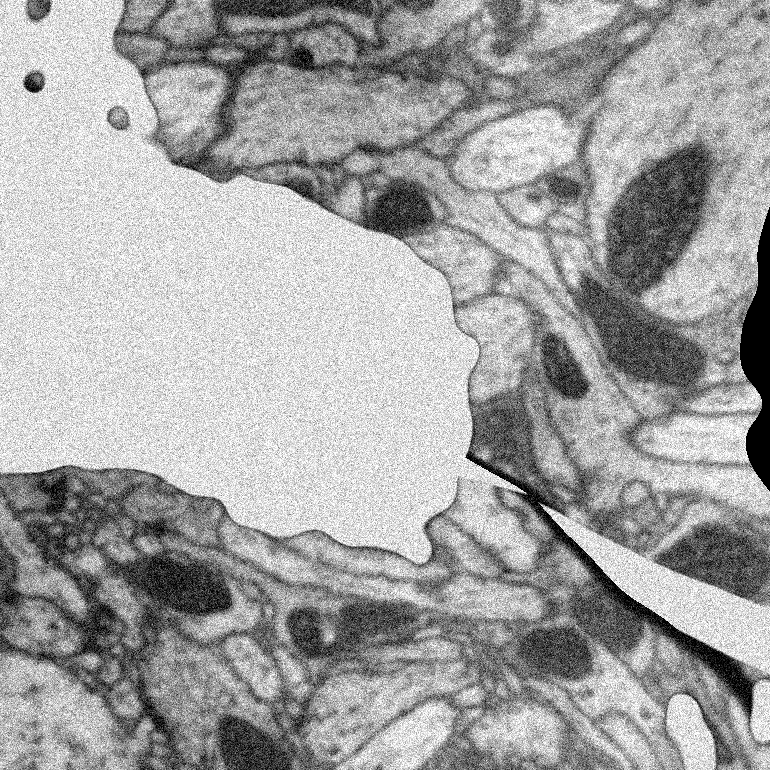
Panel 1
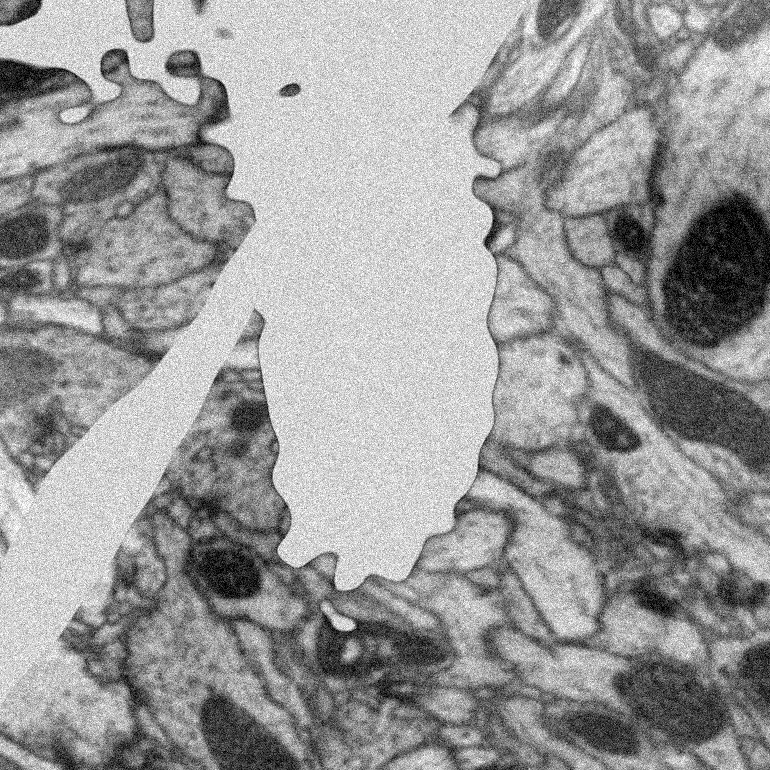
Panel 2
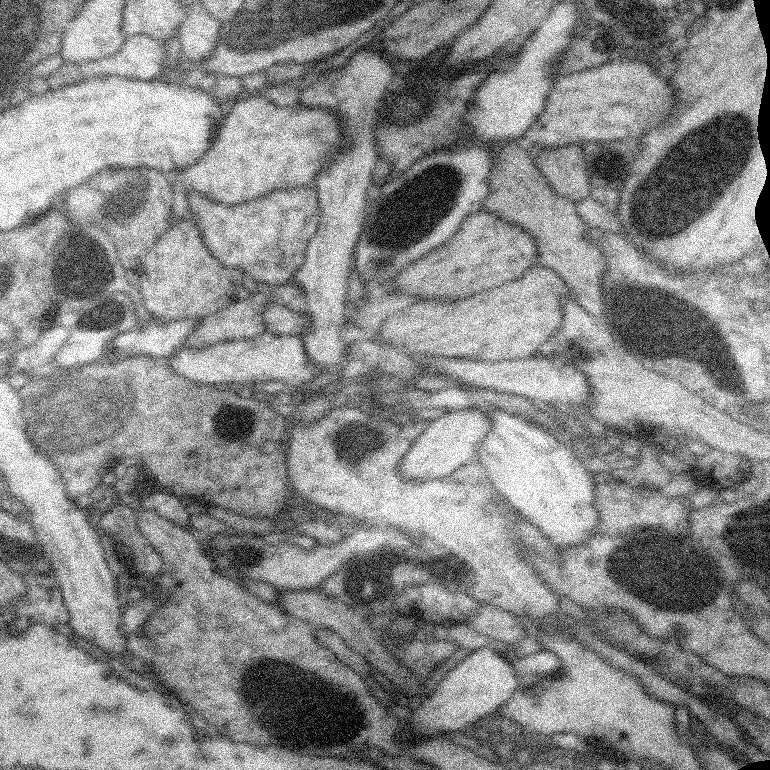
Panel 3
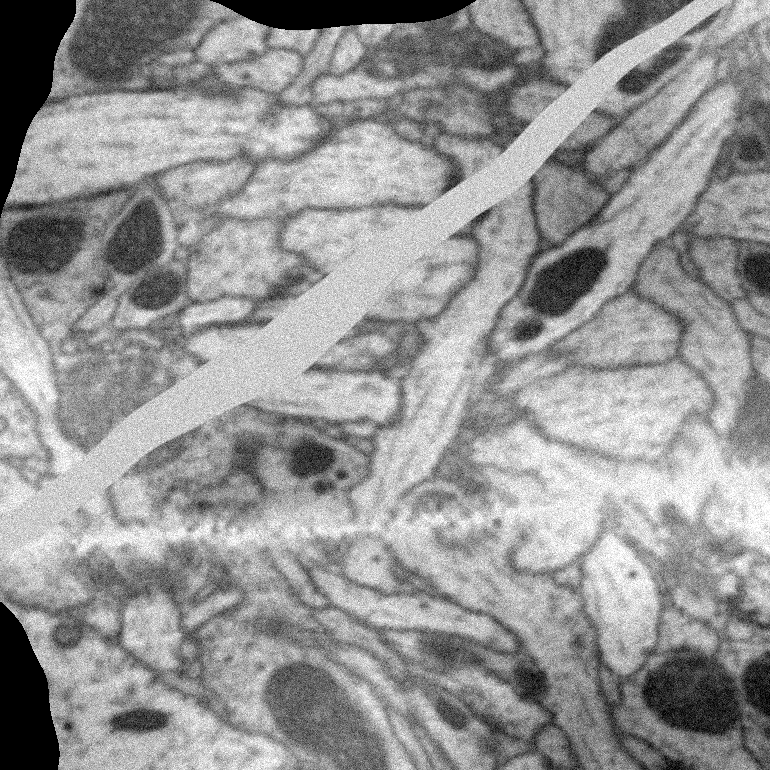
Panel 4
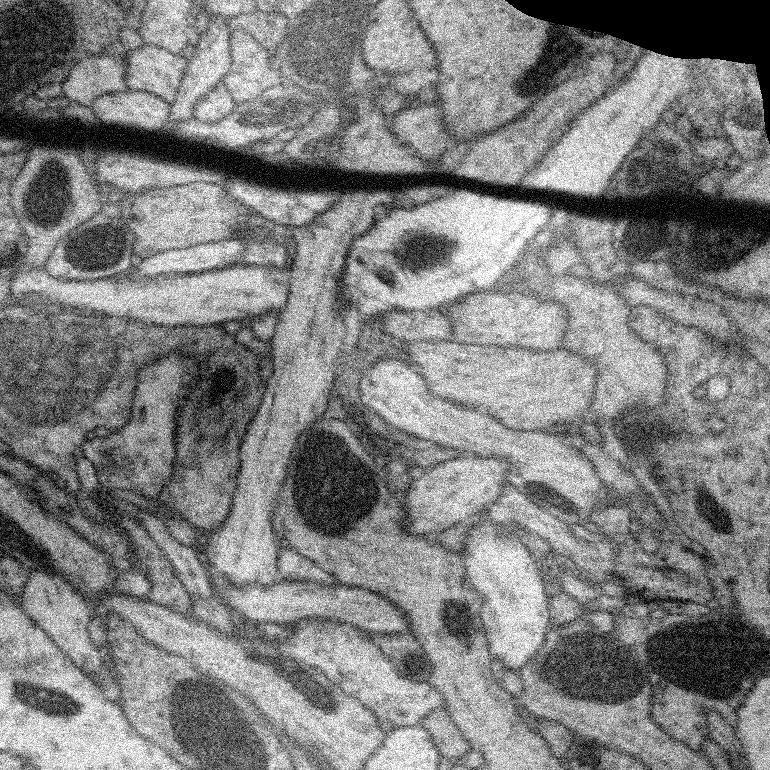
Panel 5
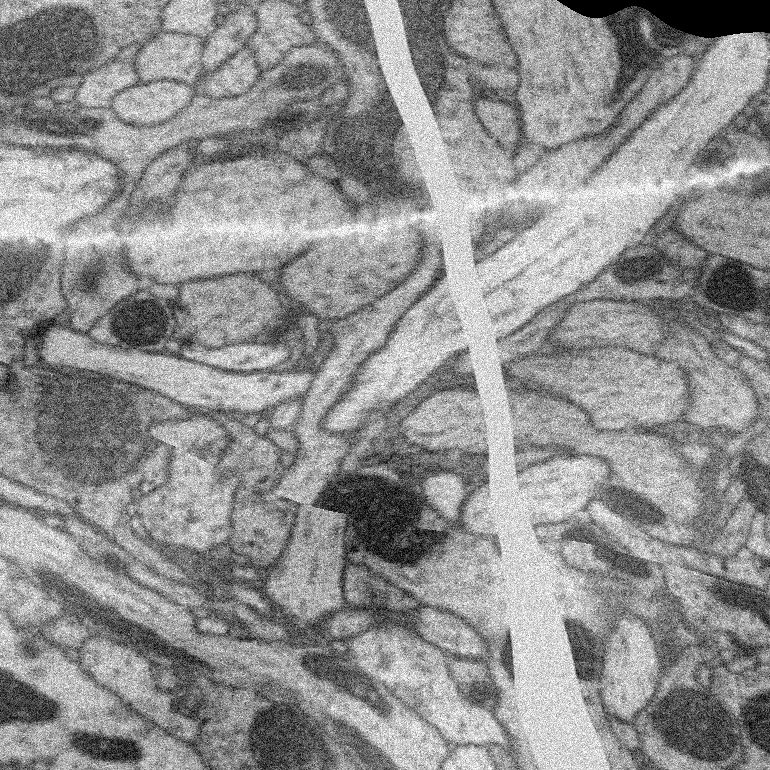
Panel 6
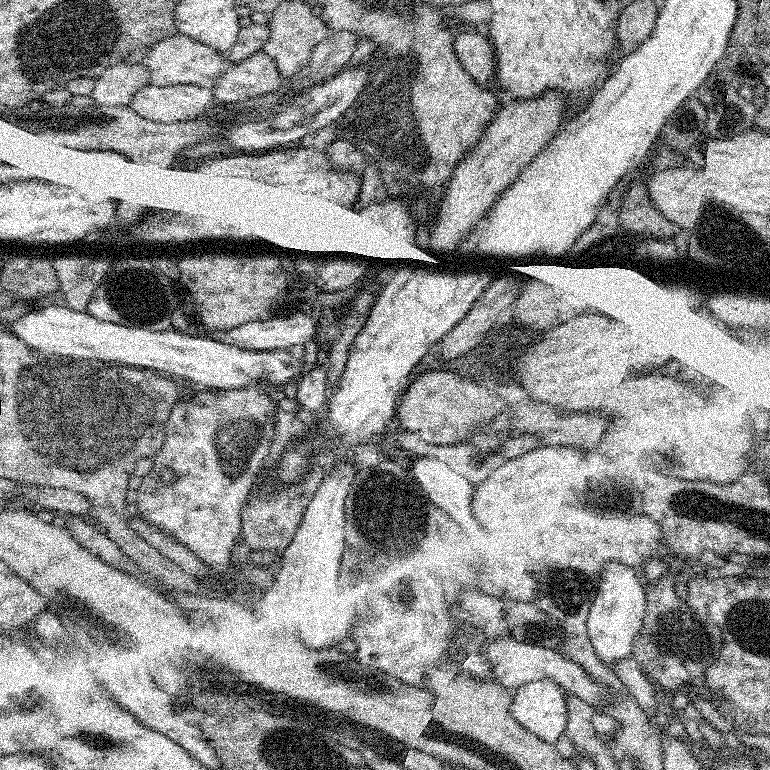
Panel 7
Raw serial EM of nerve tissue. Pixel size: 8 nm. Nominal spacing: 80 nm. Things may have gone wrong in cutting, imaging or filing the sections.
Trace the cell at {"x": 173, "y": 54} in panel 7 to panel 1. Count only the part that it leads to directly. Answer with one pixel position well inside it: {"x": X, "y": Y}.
{"x": 136, "y": 2}

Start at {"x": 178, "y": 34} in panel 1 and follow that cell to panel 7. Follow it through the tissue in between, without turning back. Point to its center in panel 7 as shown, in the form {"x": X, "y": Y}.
{"x": 256, "y": 77}

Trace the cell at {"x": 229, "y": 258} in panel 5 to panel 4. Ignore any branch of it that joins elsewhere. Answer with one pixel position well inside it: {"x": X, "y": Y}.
{"x": 224, "y": 310}

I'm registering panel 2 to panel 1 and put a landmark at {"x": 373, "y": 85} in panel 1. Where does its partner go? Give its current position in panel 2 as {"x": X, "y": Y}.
{"x": 494, "y": 130}

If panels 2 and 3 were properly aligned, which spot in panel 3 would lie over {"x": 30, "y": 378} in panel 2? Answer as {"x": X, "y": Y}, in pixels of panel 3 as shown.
{"x": 104, "y": 413}

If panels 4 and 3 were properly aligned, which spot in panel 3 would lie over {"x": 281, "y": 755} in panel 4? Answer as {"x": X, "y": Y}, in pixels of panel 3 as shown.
{"x": 270, "y": 756}

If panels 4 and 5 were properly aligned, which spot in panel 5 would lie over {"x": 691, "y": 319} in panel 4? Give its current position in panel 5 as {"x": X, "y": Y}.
{"x": 560, "y": 309}

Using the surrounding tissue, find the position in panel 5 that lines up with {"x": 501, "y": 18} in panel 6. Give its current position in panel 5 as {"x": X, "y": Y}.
{"x": 417, "y": 21}

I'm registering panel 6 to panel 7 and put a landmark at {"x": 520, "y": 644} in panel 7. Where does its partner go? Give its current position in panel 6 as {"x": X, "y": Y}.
{"x": 471, "y": 705}

